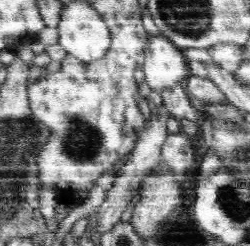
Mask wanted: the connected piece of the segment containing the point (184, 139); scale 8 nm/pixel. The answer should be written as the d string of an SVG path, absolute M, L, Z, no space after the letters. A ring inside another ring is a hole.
M182 132L166 134L166 141L161 147L163 165L177 176L188 174L190 167L196 165L196 148L192 136Z

